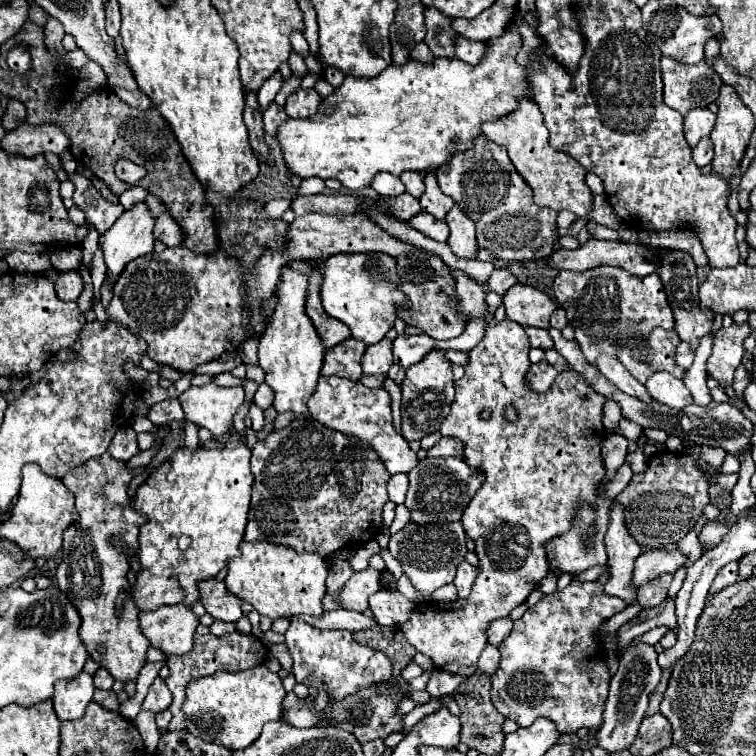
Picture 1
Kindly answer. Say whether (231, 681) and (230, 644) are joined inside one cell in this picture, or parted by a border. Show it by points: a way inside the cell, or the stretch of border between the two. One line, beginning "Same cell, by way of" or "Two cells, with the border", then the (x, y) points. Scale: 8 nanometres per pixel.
Two cells, with the border (192, 683), (206, 678), (206, 676), (212, 676), (212, 674), (219, 671), (237, 672), (256, 668), (256, 666), (263, 664)

